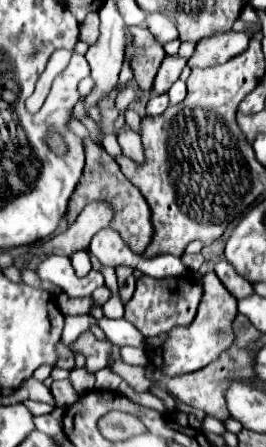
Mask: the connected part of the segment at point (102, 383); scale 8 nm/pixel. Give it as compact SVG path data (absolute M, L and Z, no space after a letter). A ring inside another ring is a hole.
M109 368L97 372L95 376L97 376L97 382L95 382L97 390L111 390L111 392L115 392L119 388L119 384L121 384L121 380L113 380L113 372Z

